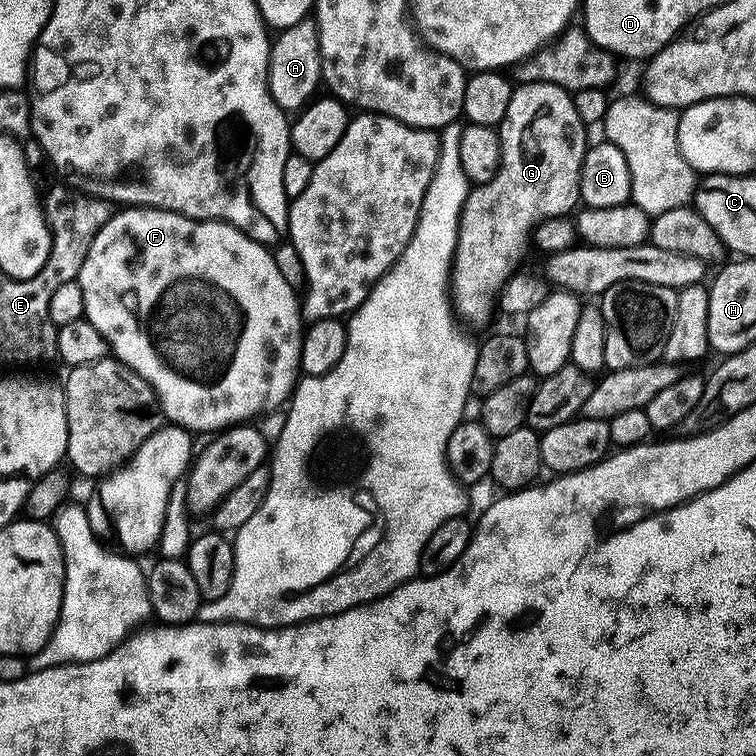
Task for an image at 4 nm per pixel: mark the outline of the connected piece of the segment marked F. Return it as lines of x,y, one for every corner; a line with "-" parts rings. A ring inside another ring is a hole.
128,206
123,210
117,211
108,221
98,230
98,234
92,239
90,250
86,254
86,262
82,262
82,270
78,277
78,283
82,290
82,298
84,299
83,319
89,320
96,330
108,343
111,355
117,360
121,360
126,366
130,366
130,370
134,370
141,378
147,382
156,392
157,401
167,419
171,421
177,428
186,428
193,434
199,432
212,432
208,434
216,434
221,430
227,429
229,426
239,425
241,422
251,421
251,416
256,416
263,410
267,404
283,405
285,401
292,395
292,389
295,388
300,372
300,341
302,339
302,308
298,303
298,296
294,293
293,285
288,284
282,273
275,264
273,253
269,251
263,244
259,244
256,240
251,240
241,228
234,227
233,224
225,224
222,220
195,220
193,216
183,216
181,212
167,212
161,208
146,208
143,206

